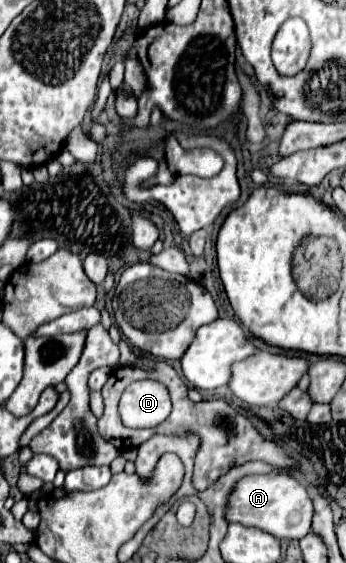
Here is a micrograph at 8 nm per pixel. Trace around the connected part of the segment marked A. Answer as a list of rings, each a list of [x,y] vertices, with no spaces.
[[[253,475],[241,479],[231,497],[227,519],[231,523],[243,523],[259,527],[277,539],[303,539],[311,531],[313,501],[303,483],[291,475]]]

